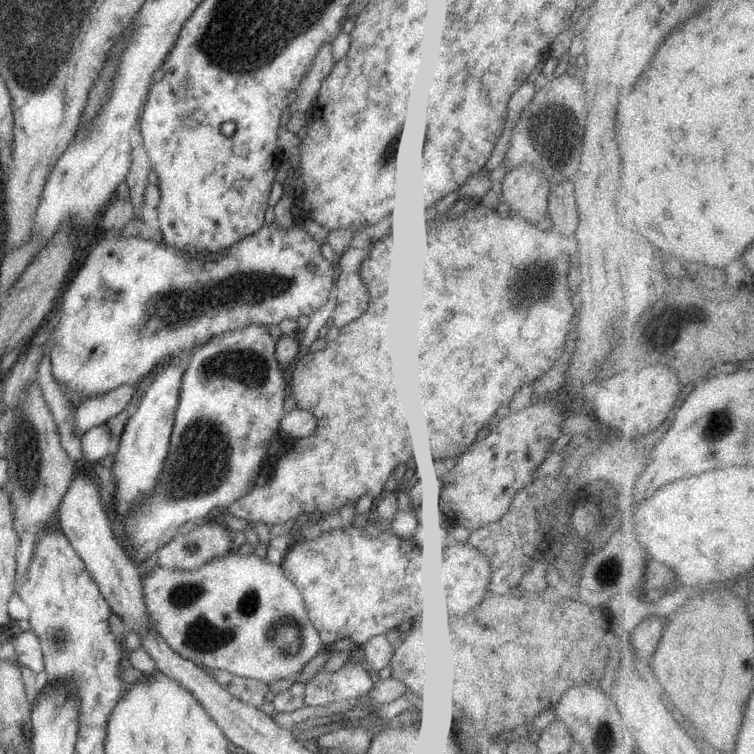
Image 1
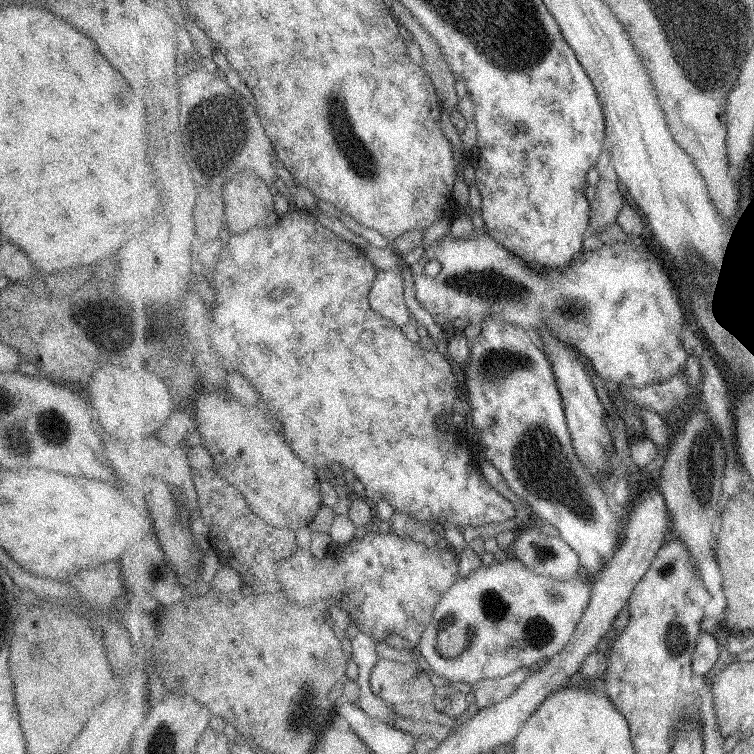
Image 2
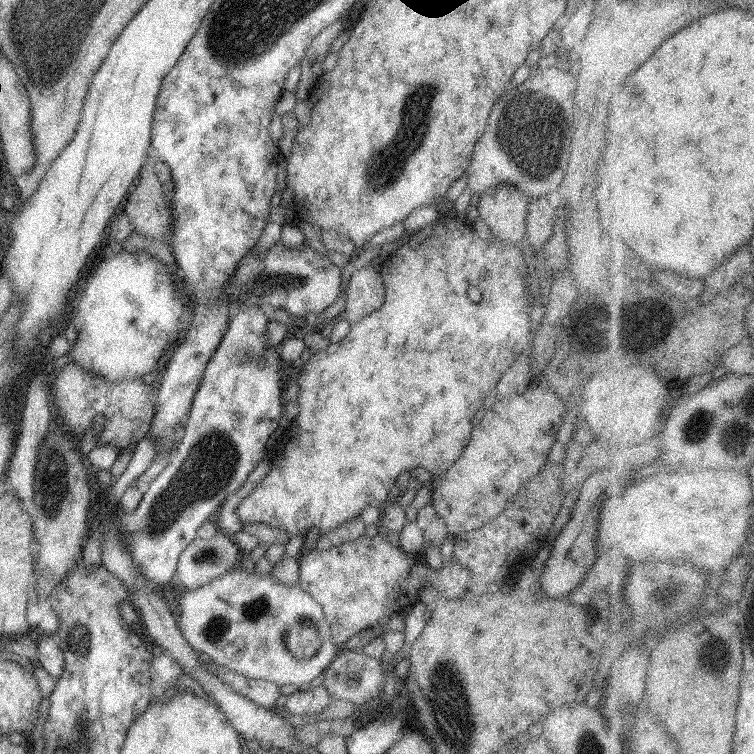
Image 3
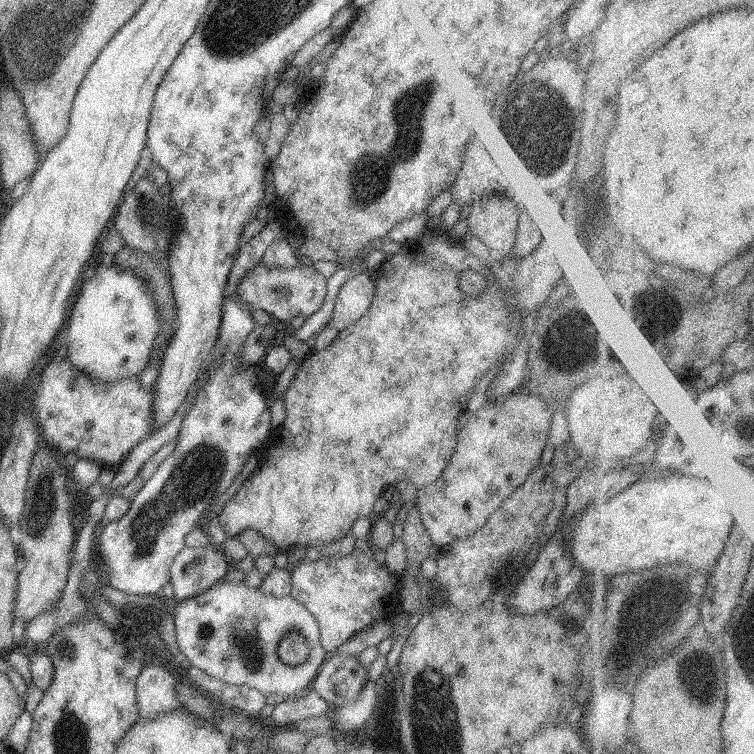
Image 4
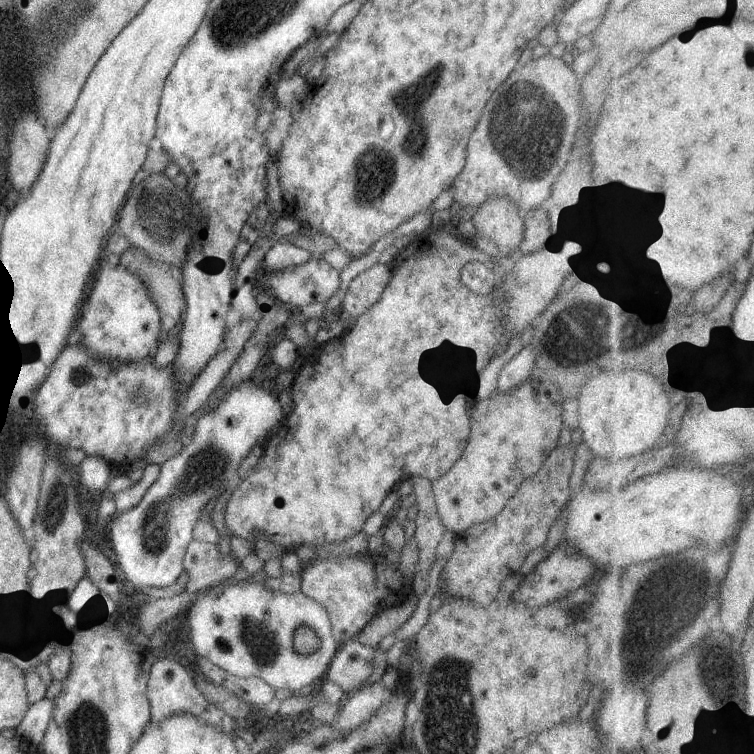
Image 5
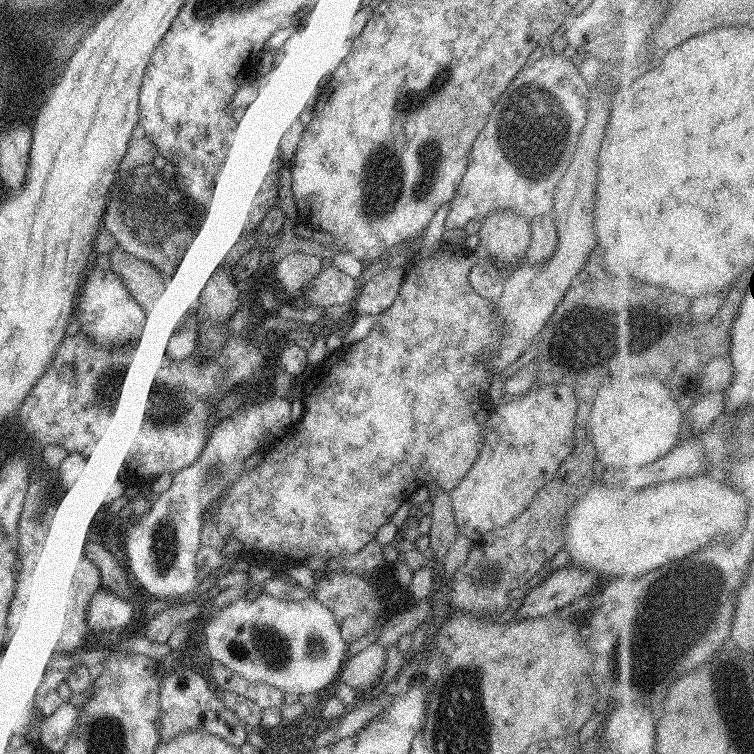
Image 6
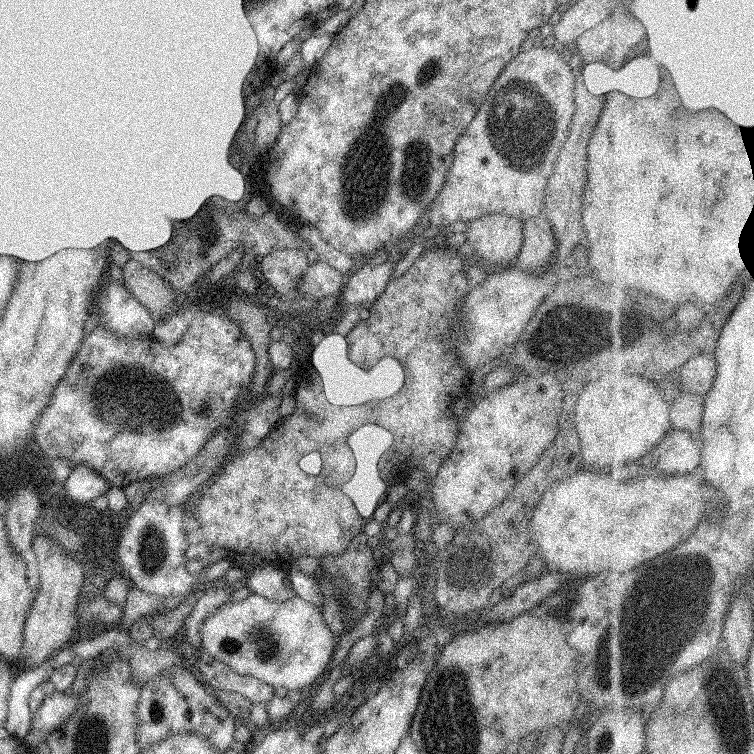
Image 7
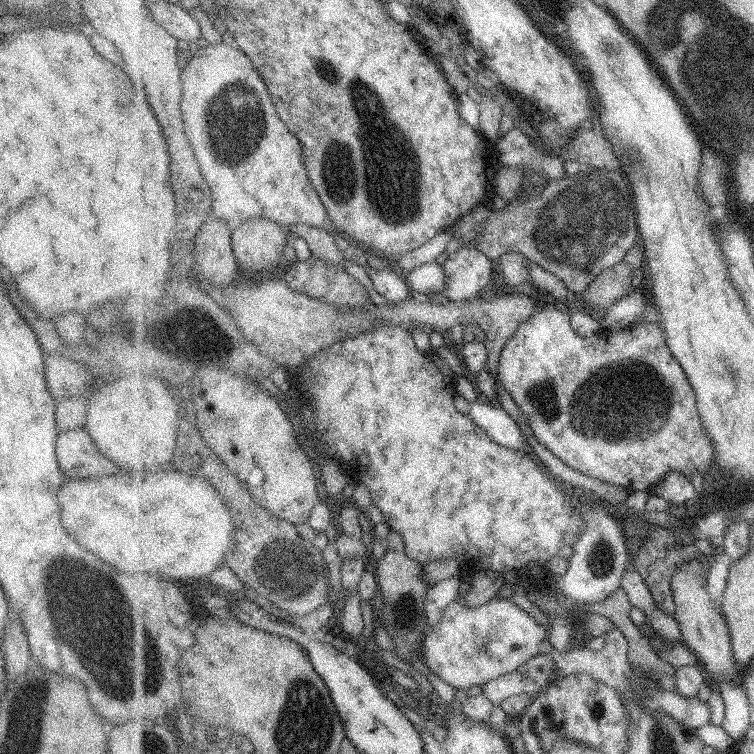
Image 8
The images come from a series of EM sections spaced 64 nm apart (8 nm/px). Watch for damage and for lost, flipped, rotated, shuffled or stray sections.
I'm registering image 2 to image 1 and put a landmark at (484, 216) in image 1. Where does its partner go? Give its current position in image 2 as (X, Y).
(286, 216)

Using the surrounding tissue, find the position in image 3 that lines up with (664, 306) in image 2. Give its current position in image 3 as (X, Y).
(89, 306)

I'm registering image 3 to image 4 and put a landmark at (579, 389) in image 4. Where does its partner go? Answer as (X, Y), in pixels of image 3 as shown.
(591, 380)

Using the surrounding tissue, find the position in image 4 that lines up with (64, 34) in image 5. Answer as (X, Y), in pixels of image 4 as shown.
(57, 39)

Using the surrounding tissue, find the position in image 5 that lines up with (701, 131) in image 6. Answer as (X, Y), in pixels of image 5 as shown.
(691, 126)

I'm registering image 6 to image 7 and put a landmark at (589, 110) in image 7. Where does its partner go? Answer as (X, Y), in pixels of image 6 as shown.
(599, 115)

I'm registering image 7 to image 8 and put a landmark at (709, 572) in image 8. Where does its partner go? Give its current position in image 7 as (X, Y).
(44, 572)

